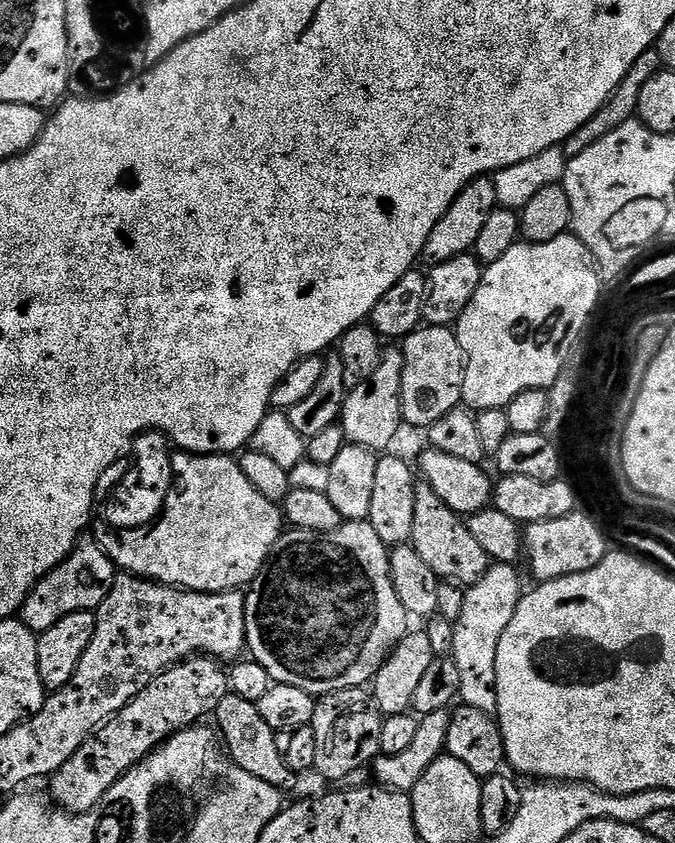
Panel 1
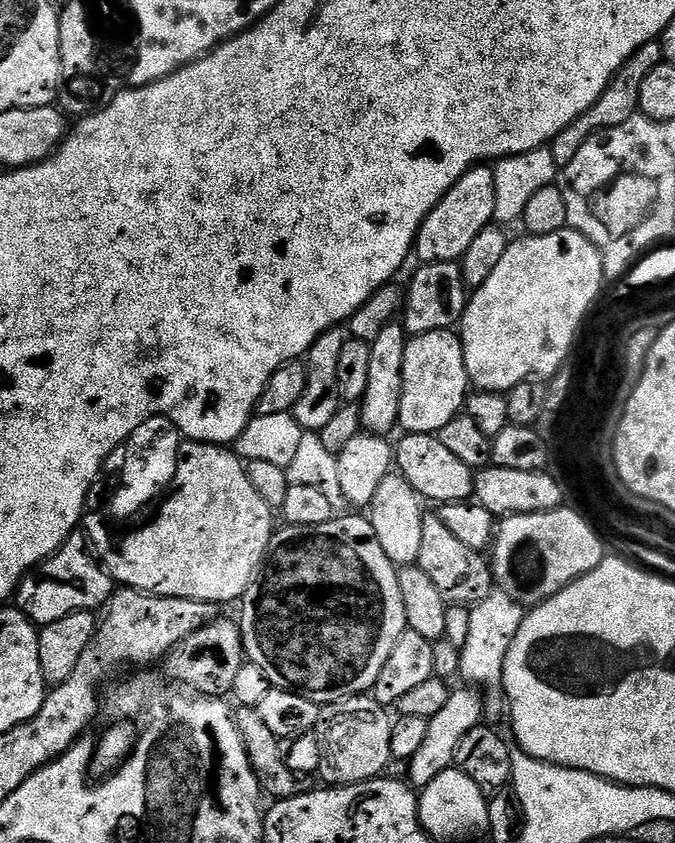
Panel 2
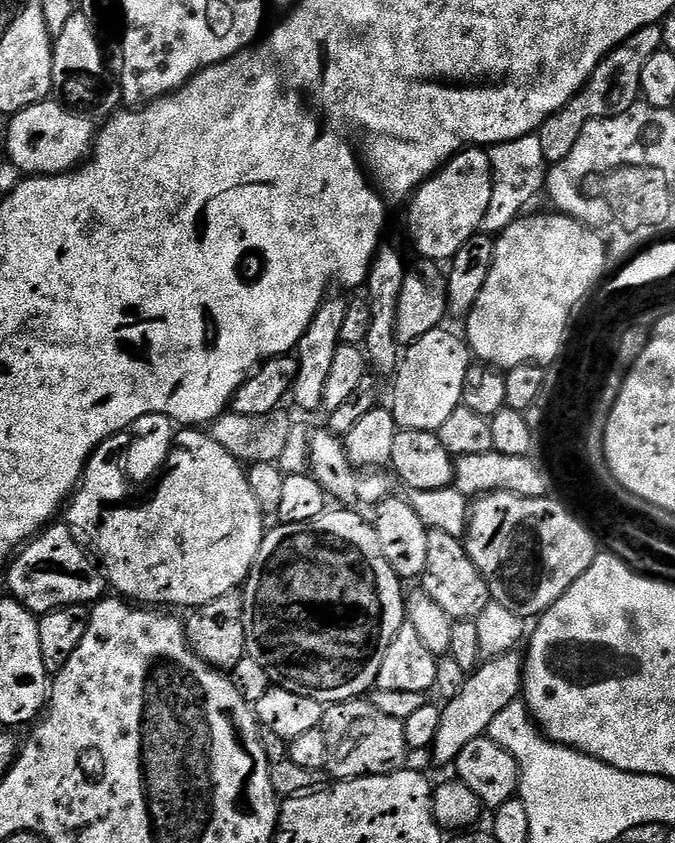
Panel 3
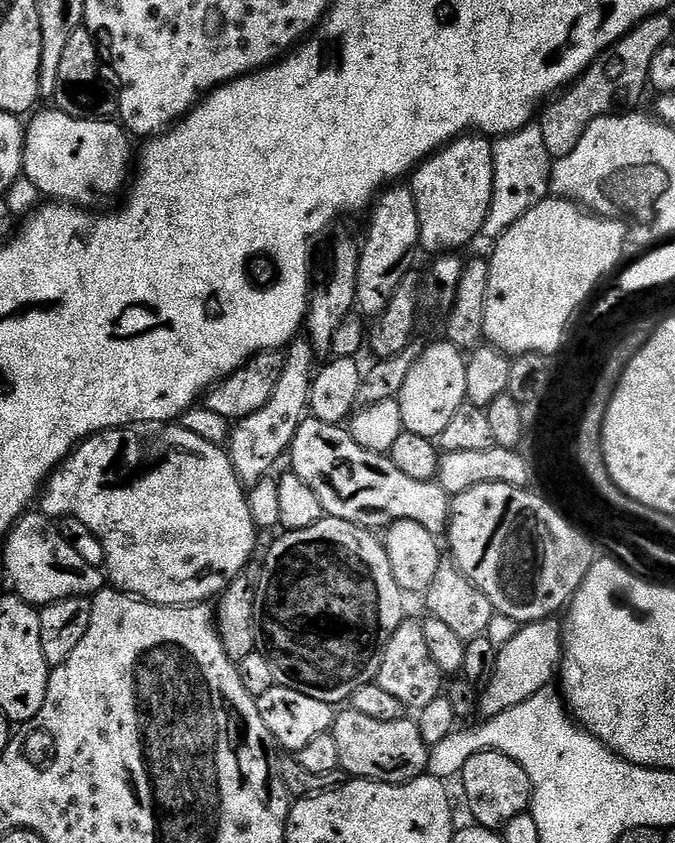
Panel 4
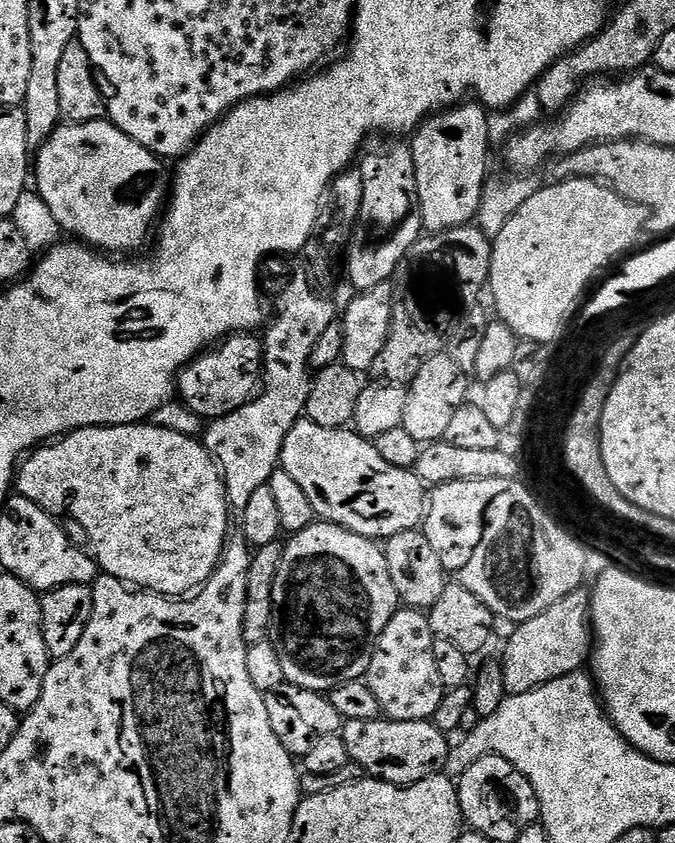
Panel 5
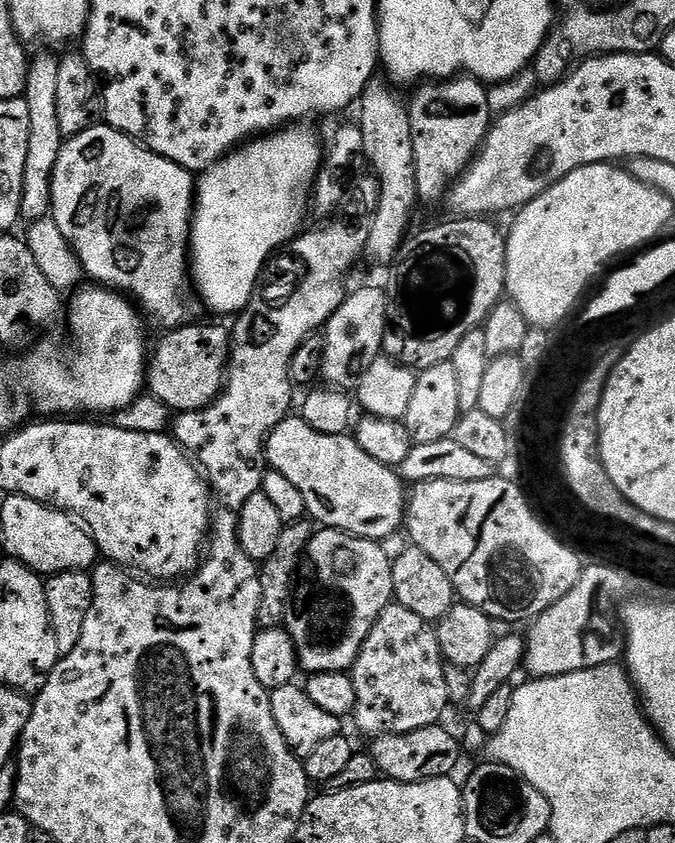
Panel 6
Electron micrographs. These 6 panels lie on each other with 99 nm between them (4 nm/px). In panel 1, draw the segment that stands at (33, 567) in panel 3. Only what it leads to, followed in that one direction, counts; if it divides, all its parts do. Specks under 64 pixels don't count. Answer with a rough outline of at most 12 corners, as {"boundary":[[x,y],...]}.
{"boundary":[[95,535],[36,583],[18,618],[31,632],[99,608],[118,575]]}

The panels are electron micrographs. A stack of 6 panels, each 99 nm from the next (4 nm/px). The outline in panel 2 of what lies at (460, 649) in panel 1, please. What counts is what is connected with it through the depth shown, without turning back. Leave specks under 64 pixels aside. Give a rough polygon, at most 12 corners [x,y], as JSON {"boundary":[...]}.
{"boundary":[[494,588],[471,607],[459,677],[484,720],[506,716],[504,664],[523,605]]}

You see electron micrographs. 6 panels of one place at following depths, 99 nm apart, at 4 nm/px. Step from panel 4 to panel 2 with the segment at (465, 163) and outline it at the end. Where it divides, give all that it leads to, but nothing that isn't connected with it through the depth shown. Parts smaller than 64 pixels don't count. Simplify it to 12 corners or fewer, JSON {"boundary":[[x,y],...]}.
{"boundary":[[470,168],[416,235],[420,264],[458,262],[494,220],[494,174]]}

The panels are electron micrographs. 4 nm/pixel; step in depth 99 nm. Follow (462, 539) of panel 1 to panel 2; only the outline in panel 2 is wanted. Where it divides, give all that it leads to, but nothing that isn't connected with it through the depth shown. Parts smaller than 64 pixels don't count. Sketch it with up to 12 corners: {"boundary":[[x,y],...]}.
{"boundary":[[425,515],[418,565],[449,605],[494,589],[489,557]]}

